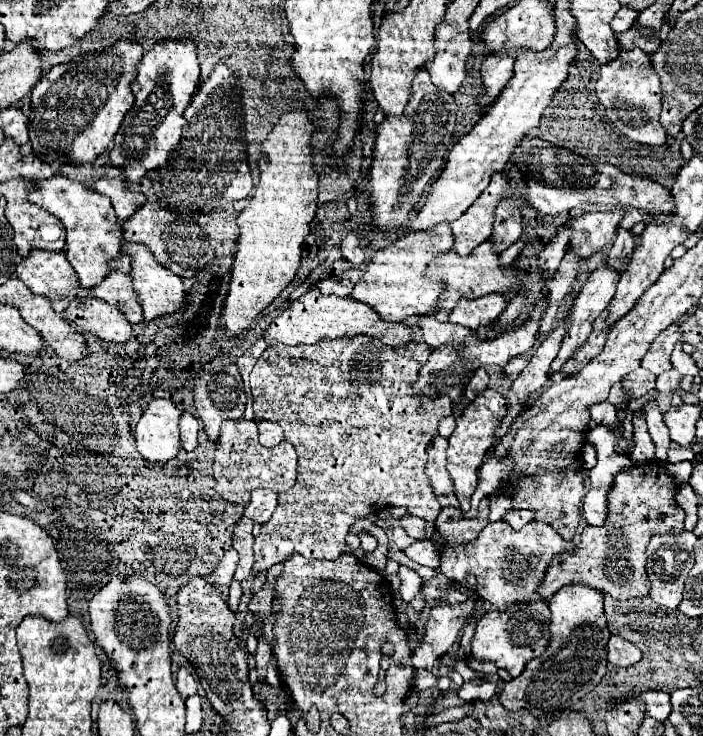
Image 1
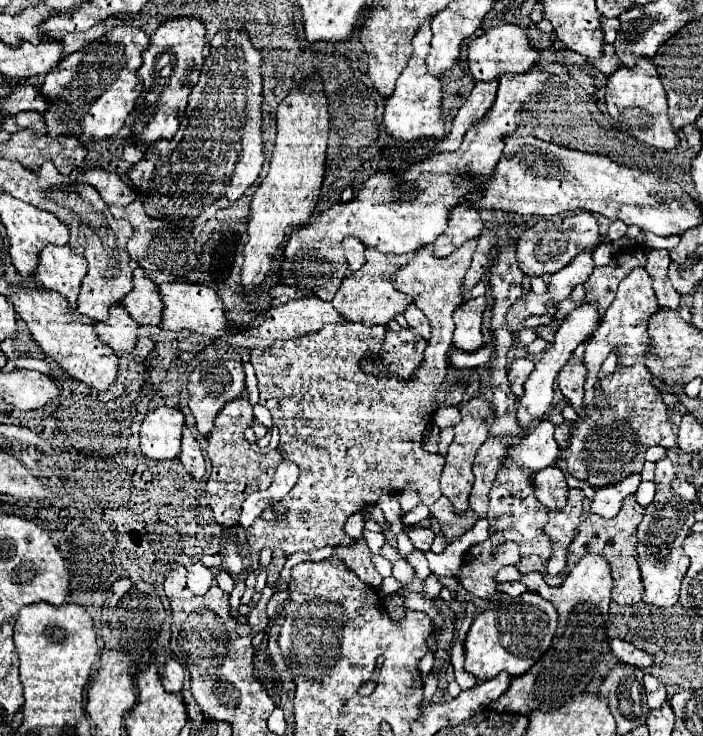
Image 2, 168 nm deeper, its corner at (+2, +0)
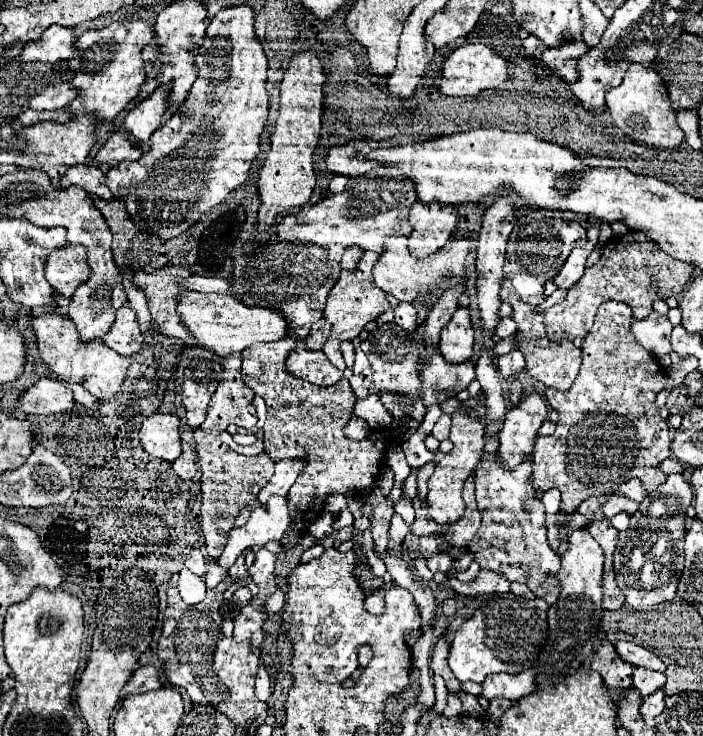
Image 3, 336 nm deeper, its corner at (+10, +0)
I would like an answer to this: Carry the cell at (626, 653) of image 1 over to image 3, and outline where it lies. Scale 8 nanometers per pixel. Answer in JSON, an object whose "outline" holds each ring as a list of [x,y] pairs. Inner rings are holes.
{"outline":[[[618,641],[618,643],[614,643],[614,647],[616,647],[618,655],[632,667],[644,667],[644,669],[654,669],[654,671],[662,671],[662,673],[666,671],[666,665],[650,649],[642,649],[642,645]]]}

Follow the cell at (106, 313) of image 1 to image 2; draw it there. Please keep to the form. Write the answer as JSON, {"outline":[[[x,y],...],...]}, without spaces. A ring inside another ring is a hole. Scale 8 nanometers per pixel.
{"outline":[[[114,305],[110,309],[108,323],[94,323],[100,339],[112,347],[116,353],[130,353],[138,341],[138,323],[128,315],[122,305]]]}

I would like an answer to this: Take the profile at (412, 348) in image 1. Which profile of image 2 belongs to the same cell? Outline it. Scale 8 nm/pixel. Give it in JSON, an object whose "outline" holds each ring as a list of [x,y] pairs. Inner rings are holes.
{"outline":[[[414,329],[386,331],[386,339],[376,355],[366,355],[360,361],[360,369],[370,375],[380,375],[380,369],[374,365],[374,359],[386,367],[388,377],[398,377],[408,381],[424,359],[426,339],[420,337]]]}

